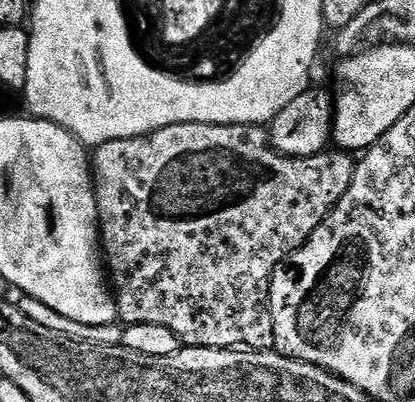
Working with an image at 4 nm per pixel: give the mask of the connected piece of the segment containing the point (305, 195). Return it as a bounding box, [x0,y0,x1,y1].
[92,124,355,349]

